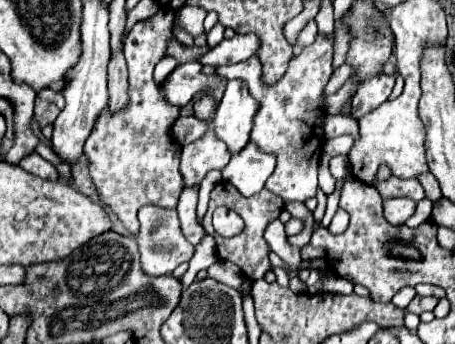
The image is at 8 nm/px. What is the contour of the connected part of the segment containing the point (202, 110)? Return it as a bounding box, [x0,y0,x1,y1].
[195,95,215,117]

